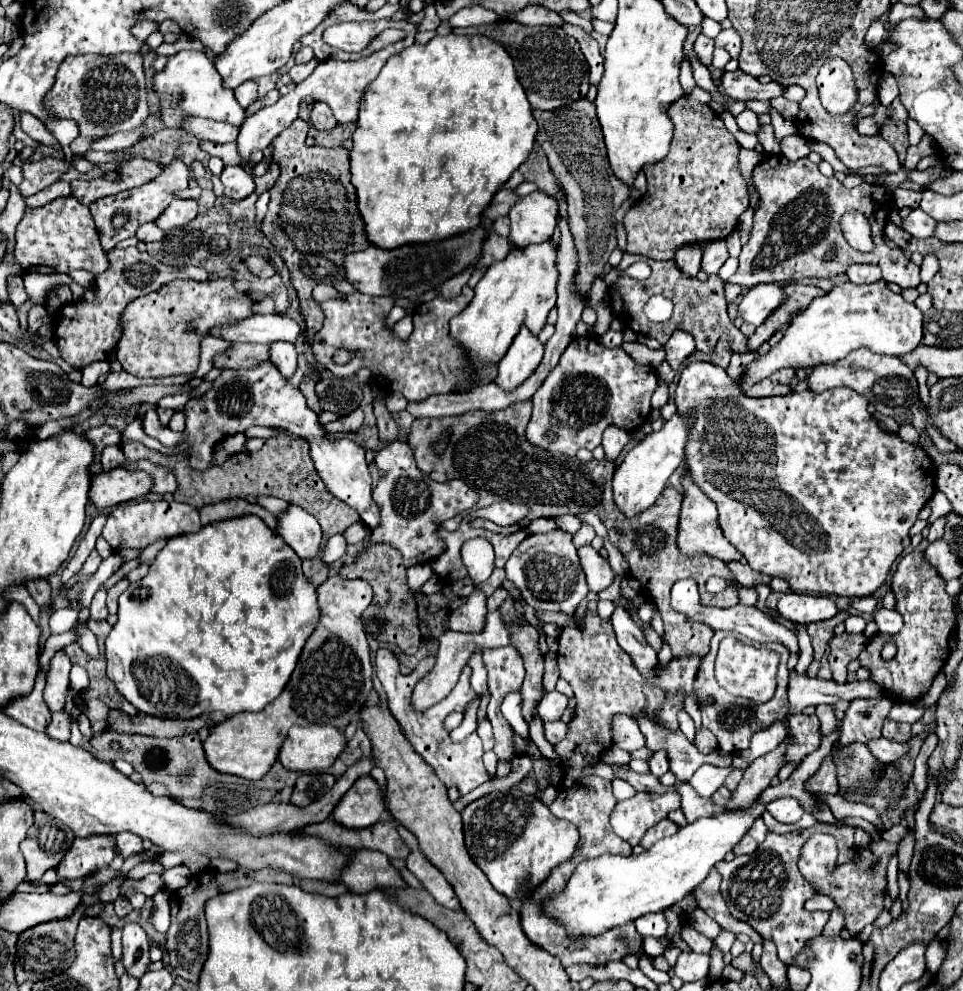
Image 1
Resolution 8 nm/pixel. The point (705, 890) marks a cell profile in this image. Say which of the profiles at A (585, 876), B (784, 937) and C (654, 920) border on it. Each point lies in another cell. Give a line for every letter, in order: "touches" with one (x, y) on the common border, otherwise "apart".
A: touches (703, 879)
B: touches (729, 909)
C: apart

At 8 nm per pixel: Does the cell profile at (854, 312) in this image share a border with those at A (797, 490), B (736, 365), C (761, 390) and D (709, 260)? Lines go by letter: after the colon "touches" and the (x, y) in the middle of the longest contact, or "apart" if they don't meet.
A: touches (738, 389)
B: touches (745, 367)
C: touches (755, 384)
D: apart

